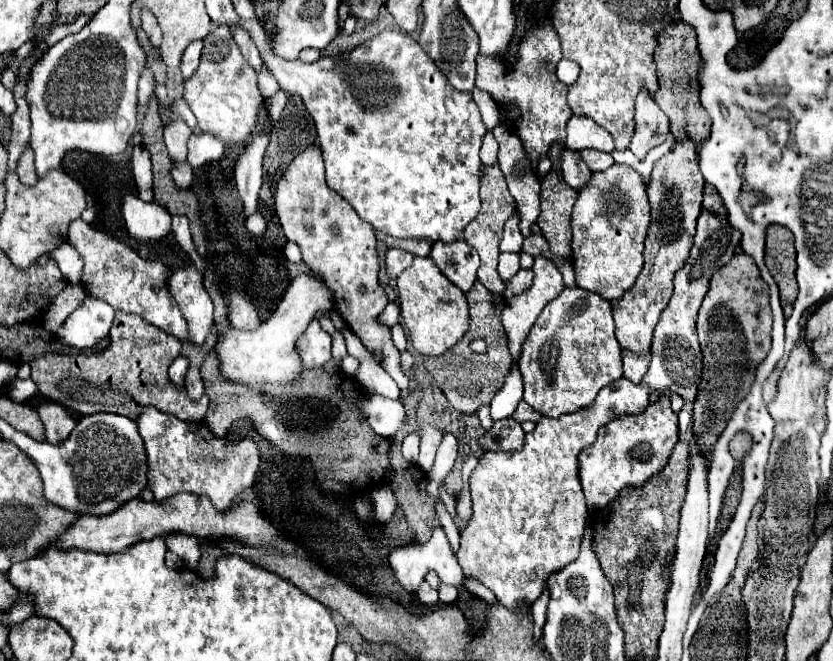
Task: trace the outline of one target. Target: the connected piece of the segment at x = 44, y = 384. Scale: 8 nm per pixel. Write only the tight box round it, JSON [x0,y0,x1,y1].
[30,312,208,422]

